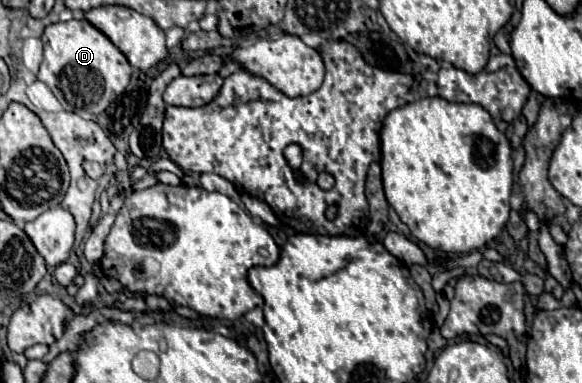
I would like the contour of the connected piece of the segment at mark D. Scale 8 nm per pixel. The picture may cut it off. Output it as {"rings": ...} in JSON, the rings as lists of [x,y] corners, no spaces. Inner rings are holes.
{"rings":[[[71,19],[65,23],[47,25],[41,41],[45,57],[37,77],[53,91],[63,109],[99,115],[126,91],[131,77],[127,57],[89,21]]]}

